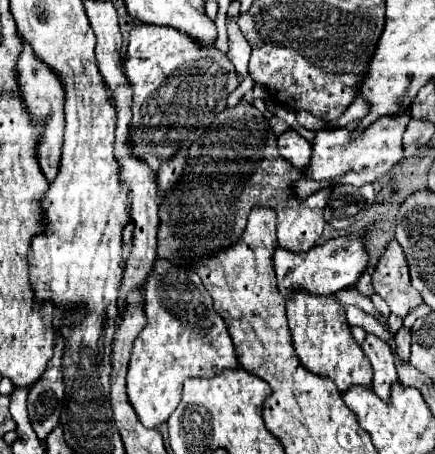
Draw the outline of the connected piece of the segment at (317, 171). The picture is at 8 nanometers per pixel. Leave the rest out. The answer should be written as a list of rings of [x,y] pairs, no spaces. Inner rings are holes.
[[[409,109],[401,113],[401,117],[379,117],[373,125],[369,125],[361,135],[353,137],[353,129],[357,129],[357,121],[349,123],[347,127],[339,127],[333,131],[321,129],[315,133],[313,141],[313,155],[311,165],[305,169],[303,179],[293,185],[297,197],[309,197],[311,193],[331,187],[349,183],[361,187],[365,183],[375,183],[377,179],[385,177],[401,159],[403,159],[403,133],[411,121]],[[355,145],[355,149],[353,149]]]

